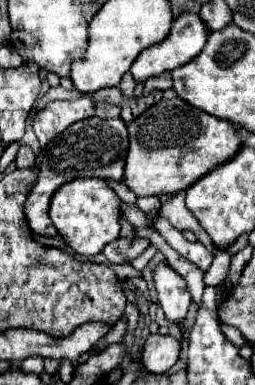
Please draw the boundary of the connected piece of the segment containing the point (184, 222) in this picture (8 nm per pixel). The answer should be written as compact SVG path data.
M177 193L173 199L169 199L167 203L163 203L161 207L161 215L165 215L179 231L193 231L197 235L197 239L201 242L212 254L215 252L213 241L207 237L207 233L201 231L197 219L193 217L193 213L189 213L189 209L185 207L185 193Z

